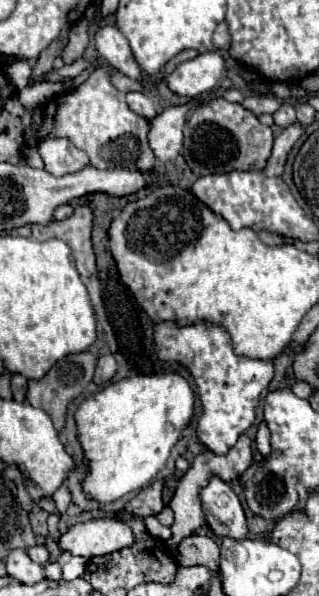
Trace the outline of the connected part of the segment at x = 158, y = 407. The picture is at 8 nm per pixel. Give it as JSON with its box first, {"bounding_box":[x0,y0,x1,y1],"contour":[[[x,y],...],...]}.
{"bounding_box":[74,373,194,503],"contour":[[[178,373],[168,375],[134,375],[118,383],[110,383],[92,397],[86,397],[74,413],[78,441],[88,459],[88,473],[82,479],[82,489],[86,499],[96,499],[98,503],[112,503],[124,495],[148,485],[156,473],[166,465],[170,449],[178,441],[182,429],[192,417],[194,391],[188,381]]]}

